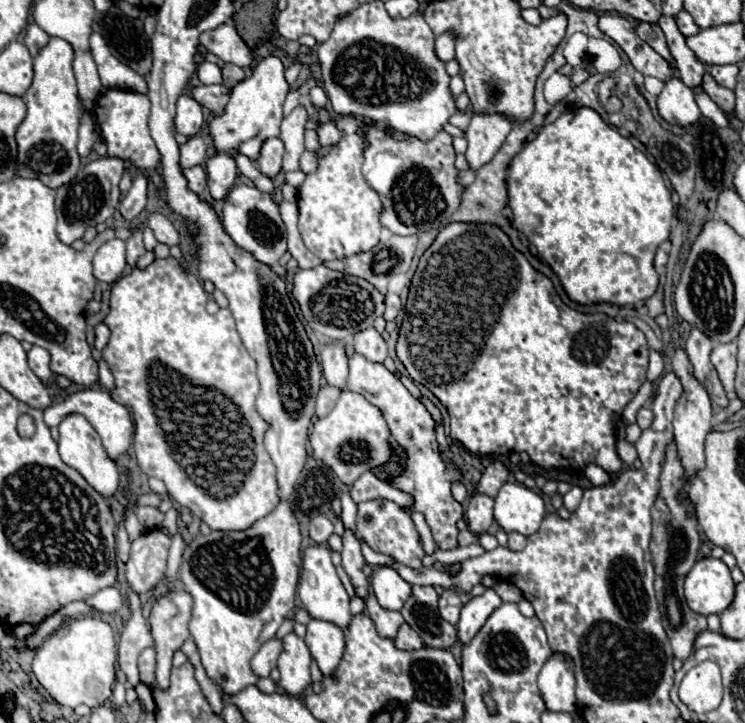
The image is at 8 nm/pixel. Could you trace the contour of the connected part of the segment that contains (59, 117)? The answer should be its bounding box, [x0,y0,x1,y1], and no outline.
[16,37,82,189]

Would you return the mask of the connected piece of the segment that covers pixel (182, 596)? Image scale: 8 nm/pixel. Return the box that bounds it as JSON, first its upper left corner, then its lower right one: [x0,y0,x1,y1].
[150,589,192,691]

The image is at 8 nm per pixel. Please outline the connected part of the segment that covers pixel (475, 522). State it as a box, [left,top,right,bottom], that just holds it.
[466,493,494,533]

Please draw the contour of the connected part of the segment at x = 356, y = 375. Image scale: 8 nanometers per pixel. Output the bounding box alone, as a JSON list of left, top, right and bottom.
[346,353,464,551]

